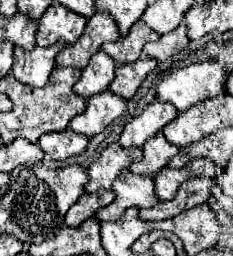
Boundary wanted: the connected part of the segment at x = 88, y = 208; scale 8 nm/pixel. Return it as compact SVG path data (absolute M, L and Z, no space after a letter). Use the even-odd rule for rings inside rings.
M98 191L96 195L92 193L84 193L66 213L66 225L68 227L78 227L82 221L86 221L88 217L94 217L94 213L100 207L106 207L114 201L114 191Z

